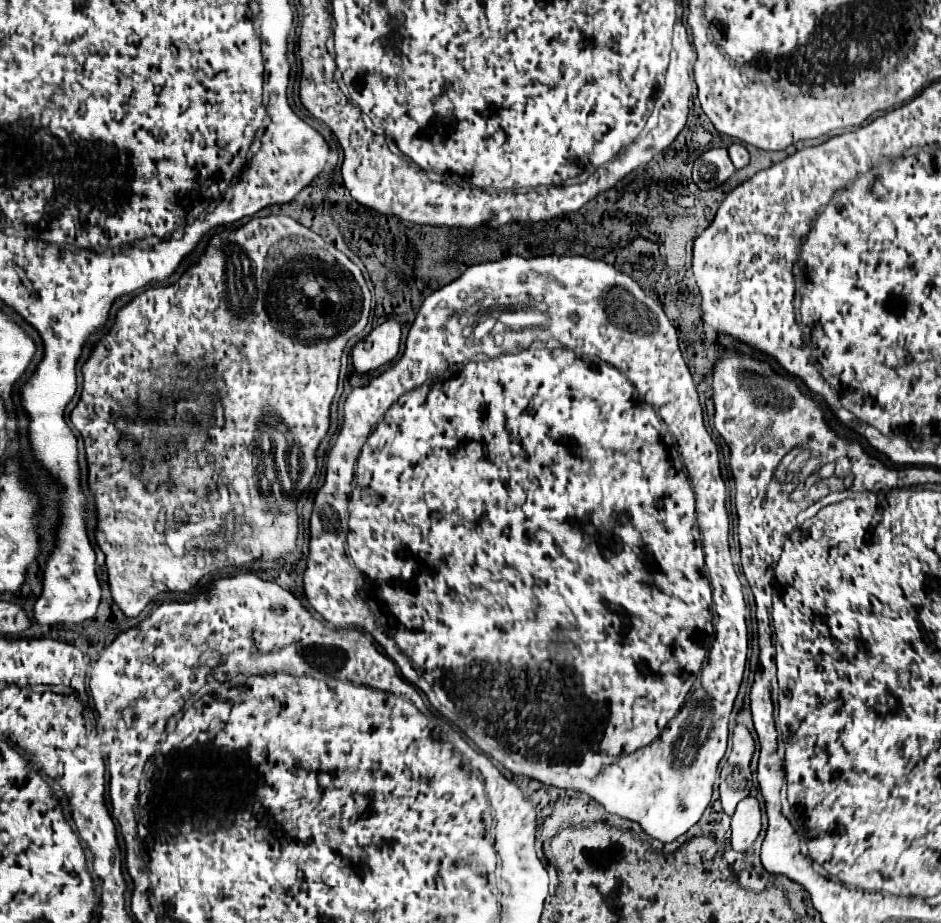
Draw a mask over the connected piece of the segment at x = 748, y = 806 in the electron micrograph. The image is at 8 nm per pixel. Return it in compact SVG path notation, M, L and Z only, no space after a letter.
M746 796L734 810L730 830L732 830L732 848L746 852L760 832L760 804L756 798Z

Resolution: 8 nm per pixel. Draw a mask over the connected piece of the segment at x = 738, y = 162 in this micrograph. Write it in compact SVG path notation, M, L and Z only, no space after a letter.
M732 144L732 146L728 148L728 152L730 152L732 164L734 164L736 168L744 168L744 166L750 162L750 158L748 158L748 150L746 150L742 144Z

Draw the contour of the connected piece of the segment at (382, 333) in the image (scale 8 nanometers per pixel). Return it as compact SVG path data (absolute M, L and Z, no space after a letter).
M386 320L352 348L352 366L356 374L374 372L390 364L400 350L400 324Z

